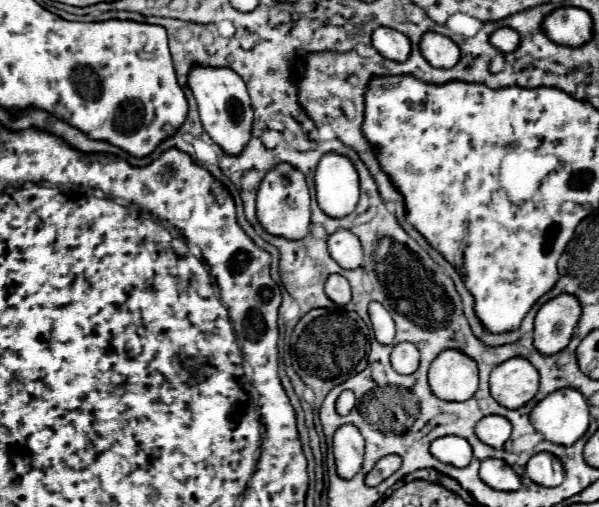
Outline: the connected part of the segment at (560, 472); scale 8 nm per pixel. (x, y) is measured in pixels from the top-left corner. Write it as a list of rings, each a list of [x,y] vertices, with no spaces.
[[[538,452],[528,460],[526,476],[540,486],[558,486],[564,480],[564,468],[556,456]]]

